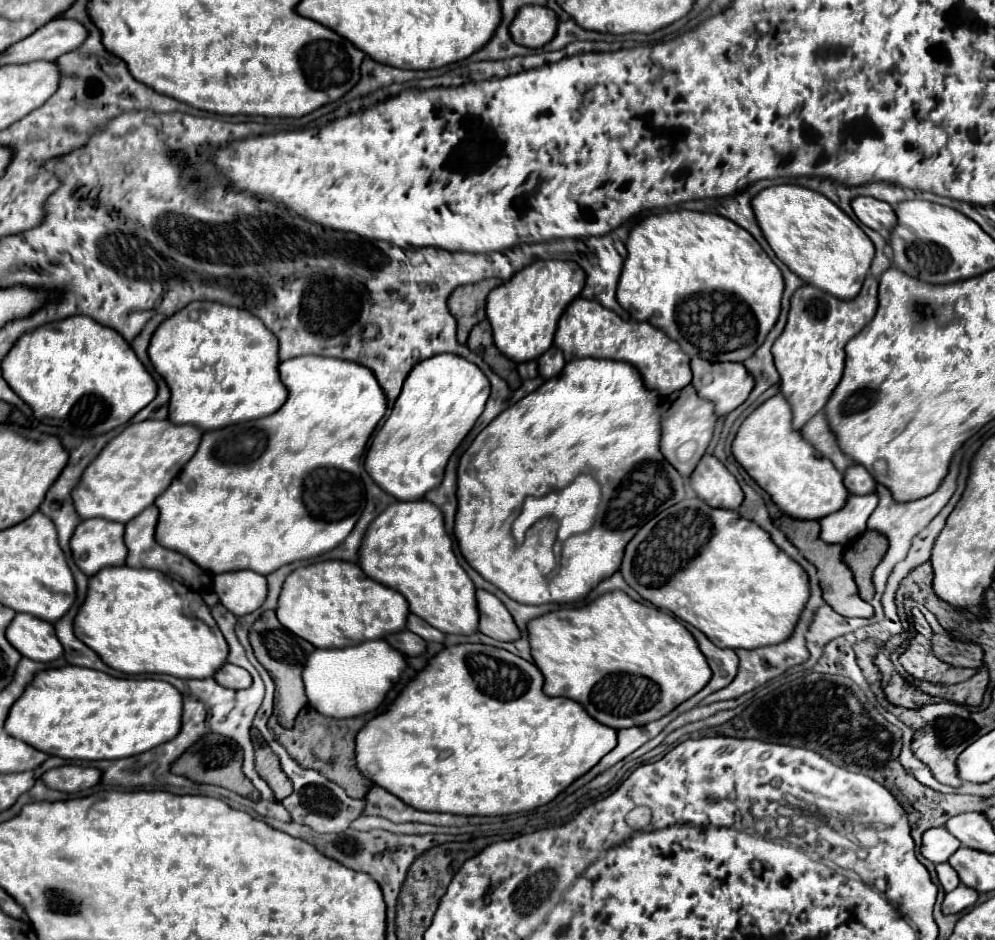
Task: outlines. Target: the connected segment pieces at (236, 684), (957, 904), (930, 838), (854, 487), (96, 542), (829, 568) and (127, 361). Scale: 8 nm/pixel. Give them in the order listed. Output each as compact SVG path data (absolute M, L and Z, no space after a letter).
M224 663L224 665L216 671L214 679L216 679L222 687L228 687L228 689L246 689L246 687L250 687L250 683L252 683L250 673L248 673L246 669L242 669L242 667L238 667L238 665L232 665L232 663Z
M960 885L954 891L946 893L944 903L942 903L942 913L946 913L946 915L948 913L962 913L964 909L972 907L976 901L978 901L978 891L966 887L966 885Z
M938 827L938 829L930 829L924 833L920 853L928 861L938 865L938 863L946 863L950 859L950 855L956 853L958 847L960 847L960 841L952 833L948 833L946 829Z
M856 463L854 467L850 467L850 471L846 471L846 487L850 487L850 493L854 495L870 495L876 493L878 483L864 465Z
M106 519L82 521L74 539L70 539L74 561L88 577L104 567L126 565L128 547L124 543L124 523L110 523Z
M782 515L776 521L778 529L782 529L782 533L800 549L800 553L818 567L820 573L820 585L822 585L822 593L824 593L824 601L838 611L844 617L872 617L874 615L874 607L870 603L866 603L864 599L860 599L858 595L858 587L854 583L852 571L850 567L842 561L842 545L838 543L826 543L820 539L820 523L818 521L802 521L802 519L794 519L790 515Z
M82 315L48 323L46 327L26 333L24 339L18 341L18 345L14 345L14 349L10 349L2 361L2 371L6 383L32 407L36 419L56 421L58 427L76 437L96 437L118 427L126 427L130 419L150 405L158 395L154 377L138 361L130 343L126 343L116 331L102 327L100 323L94 323L94 319L86 319Z

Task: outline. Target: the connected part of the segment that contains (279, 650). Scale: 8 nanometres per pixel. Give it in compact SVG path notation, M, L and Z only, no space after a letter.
M264 611L262 617L250 627L250 643L258 657L258 661L270 671L274 683L276 683L276 699L274 699L274 715L278 717L278 723L286 729L292 729L296 715L306 707L306 695L304 695L304 683L302 683L302 669L308 659L308 655L316 649L312 643L300 639L298 635L290 633L278 619L274 611Z

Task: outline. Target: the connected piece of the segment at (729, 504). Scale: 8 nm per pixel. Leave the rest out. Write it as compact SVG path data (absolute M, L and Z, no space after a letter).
M706 455L706 459L702 459L698 471L690 477L690 483L698 497L712 507L740 509L744 503L744 493L736 475L732 475L714 455Z

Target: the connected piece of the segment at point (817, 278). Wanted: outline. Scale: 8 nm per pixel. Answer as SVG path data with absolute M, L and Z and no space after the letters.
M784 183L760 191L752 209L768 245L792 273L838 299L858 295L874 259L874 245L840 207L818 191Z

